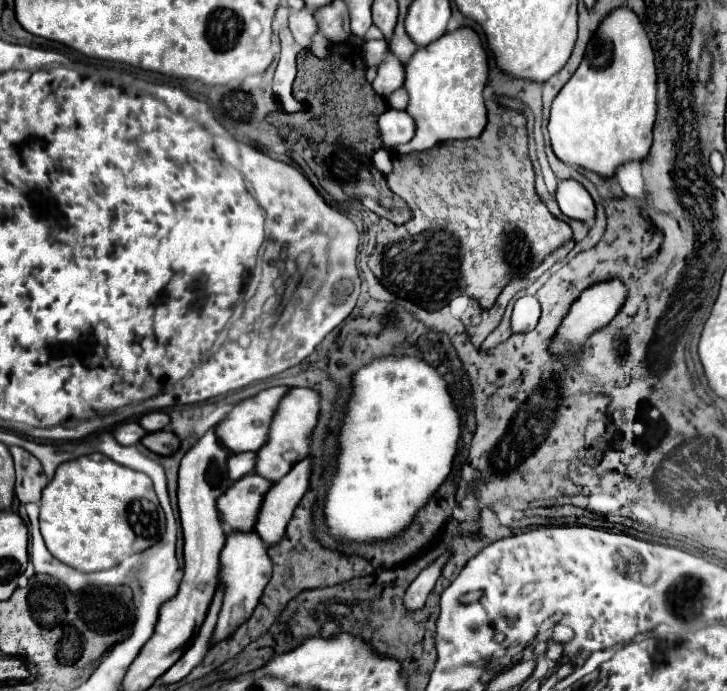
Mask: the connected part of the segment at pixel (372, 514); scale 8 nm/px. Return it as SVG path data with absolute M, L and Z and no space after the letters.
M389 356L357 370L353 376L349 414L339 436L339 466L325 502L325 522L331 536L335 540L367 544L387 540L407 528L417 510L427 504L429 496L451 472L459 434L459 412L455 410L447 382L427 362L411 356Z

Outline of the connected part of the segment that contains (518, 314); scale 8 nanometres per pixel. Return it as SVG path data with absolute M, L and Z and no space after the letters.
M523 296L515 302L513 316L511 316L511 326L513 332L529 332L537 326L541 316L541 304L535 296Z

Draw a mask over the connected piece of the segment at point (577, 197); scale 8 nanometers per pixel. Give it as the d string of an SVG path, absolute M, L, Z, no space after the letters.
M561 180L555 198L565 216L581 222L591 222L595 218L595 202L579 182Z

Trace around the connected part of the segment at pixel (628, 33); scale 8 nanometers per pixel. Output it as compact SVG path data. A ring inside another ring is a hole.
M629 8L613 10L599 26L595 38L587 46L587 54L573 74L573 78L561 88L551 106L549 136L553 152L559 160L573 168L591 170L603 178L615 176L617 168L631 160L645 160L653 144L653 122L655 122L655 96L657 96L657 70L653 62L653 50L639 18Z

